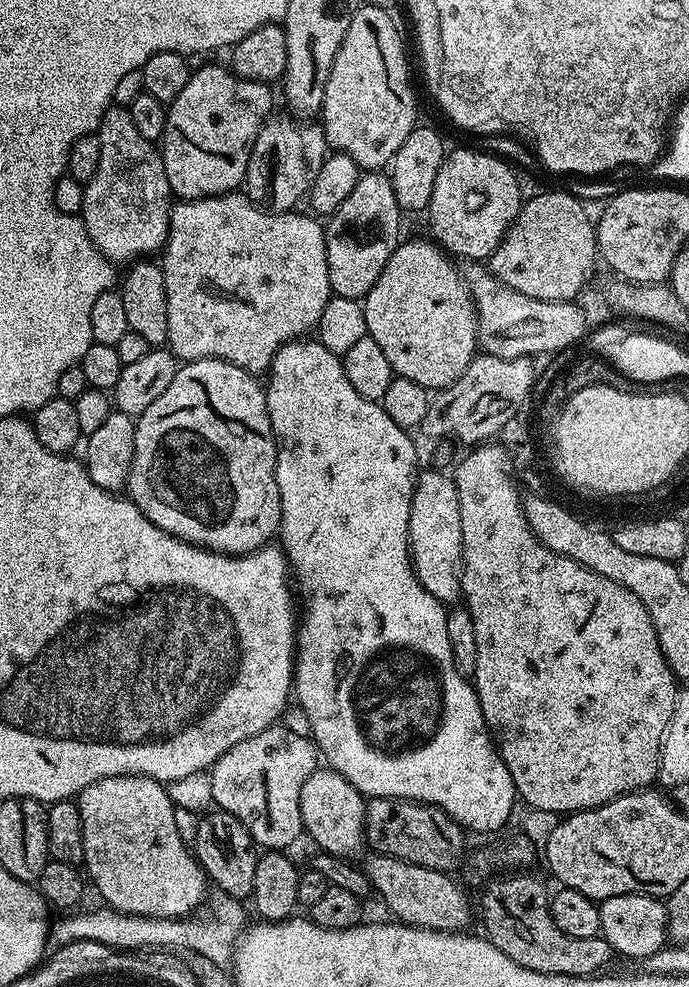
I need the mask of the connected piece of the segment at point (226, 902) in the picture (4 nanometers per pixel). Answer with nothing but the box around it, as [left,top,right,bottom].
[48,890,246,970]

